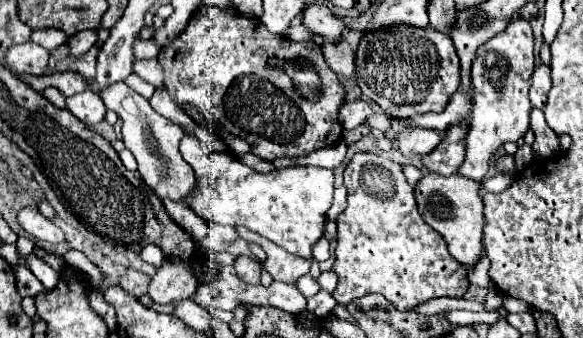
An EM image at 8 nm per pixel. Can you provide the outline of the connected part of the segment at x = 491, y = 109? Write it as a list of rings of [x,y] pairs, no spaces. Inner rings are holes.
[[[515,18],[509,26],[491,38],[481,50],[477,50],[477,58],[473,62],[471,78],[473,78],[473,114],[469,118],[469,134],[467,142],[467,156],[461,168],[457,170],[461,176],[467,176],[475,182],[481,182],[485,176],[495,152],[505,142],[517,142],[529,130],[529,86],[531,74],[535,70],[533,64],[533,32],[531,24],[523,18]]]

